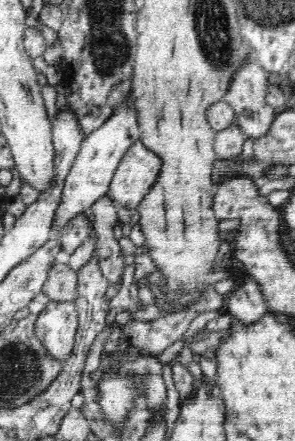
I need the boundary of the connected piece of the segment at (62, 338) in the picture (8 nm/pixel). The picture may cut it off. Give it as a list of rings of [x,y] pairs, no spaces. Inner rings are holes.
[[[50,300],[35,322],[36,337],[55,360],[62,362],[73,352],[77,330],[77,307],[71,301]]]

